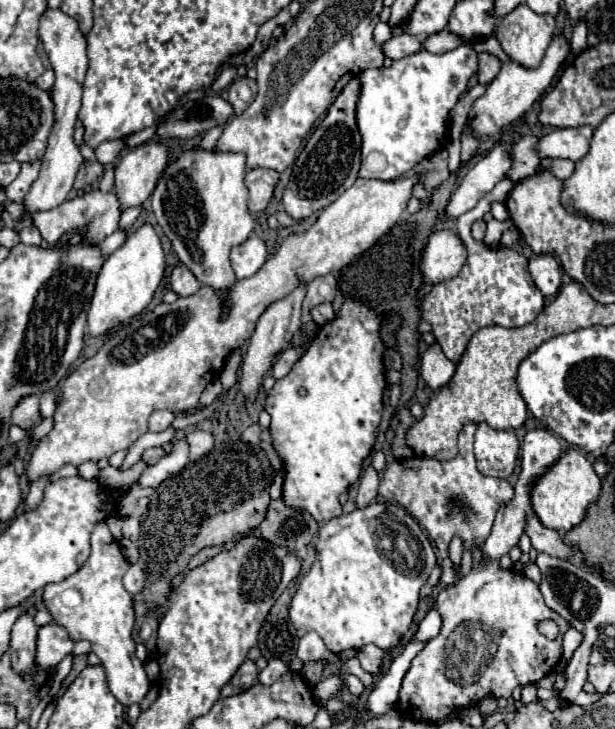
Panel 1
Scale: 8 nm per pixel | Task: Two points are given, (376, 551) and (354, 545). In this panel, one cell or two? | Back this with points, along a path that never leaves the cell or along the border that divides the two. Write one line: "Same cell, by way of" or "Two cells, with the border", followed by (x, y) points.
Same cell, by way of (358, 554)

